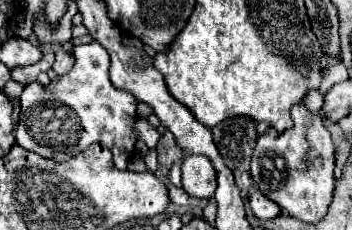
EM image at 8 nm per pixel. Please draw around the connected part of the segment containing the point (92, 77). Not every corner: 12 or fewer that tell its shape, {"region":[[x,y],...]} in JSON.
{"region":[[98,42],[20,96],[16,142],[54,162],[102,142],[126,170],[138,100]]}

